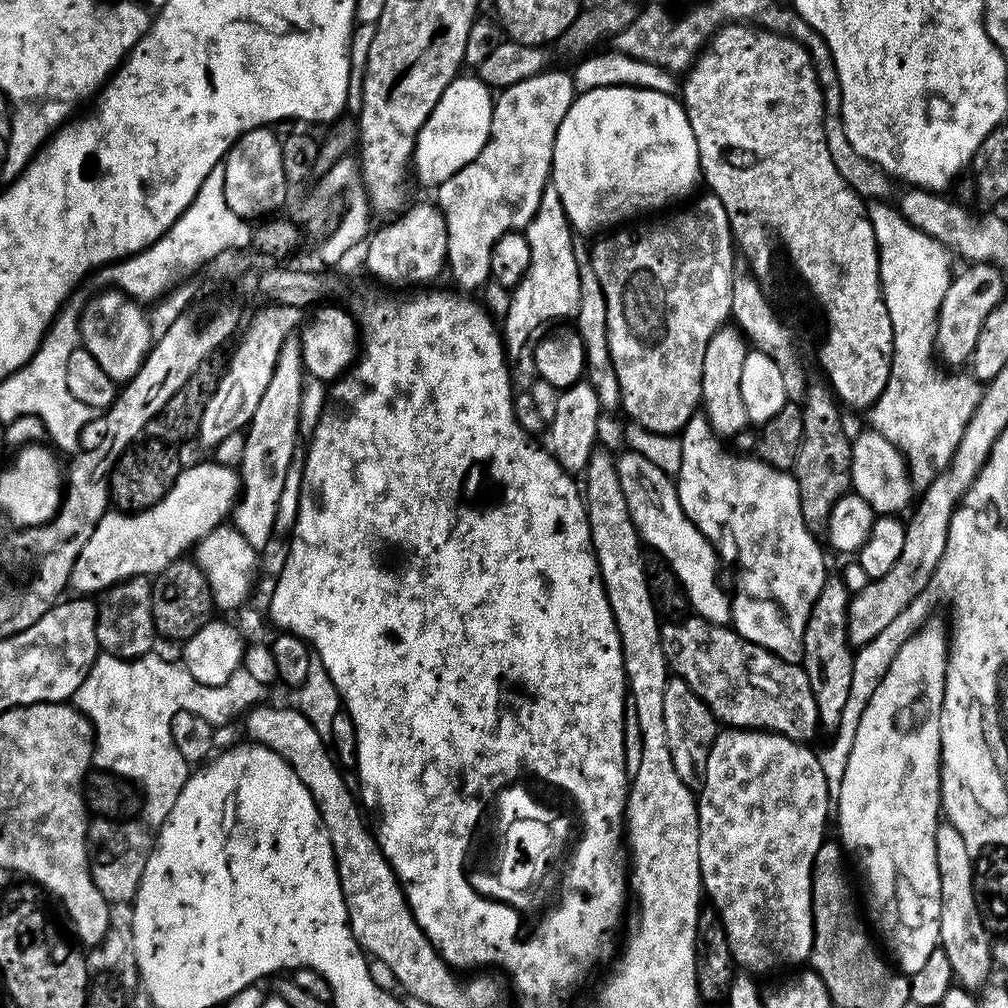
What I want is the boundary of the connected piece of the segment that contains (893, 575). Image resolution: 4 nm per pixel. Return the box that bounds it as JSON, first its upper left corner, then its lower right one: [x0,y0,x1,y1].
[848,442,988,646]

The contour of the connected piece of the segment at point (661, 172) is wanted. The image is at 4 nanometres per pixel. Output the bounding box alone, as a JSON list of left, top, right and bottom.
[550,88,701,233]

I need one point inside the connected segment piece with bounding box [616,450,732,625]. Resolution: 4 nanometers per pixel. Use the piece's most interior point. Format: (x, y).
(651, 498)

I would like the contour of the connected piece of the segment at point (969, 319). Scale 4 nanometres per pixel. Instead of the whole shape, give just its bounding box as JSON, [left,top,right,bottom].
[936,262,1005,366]

